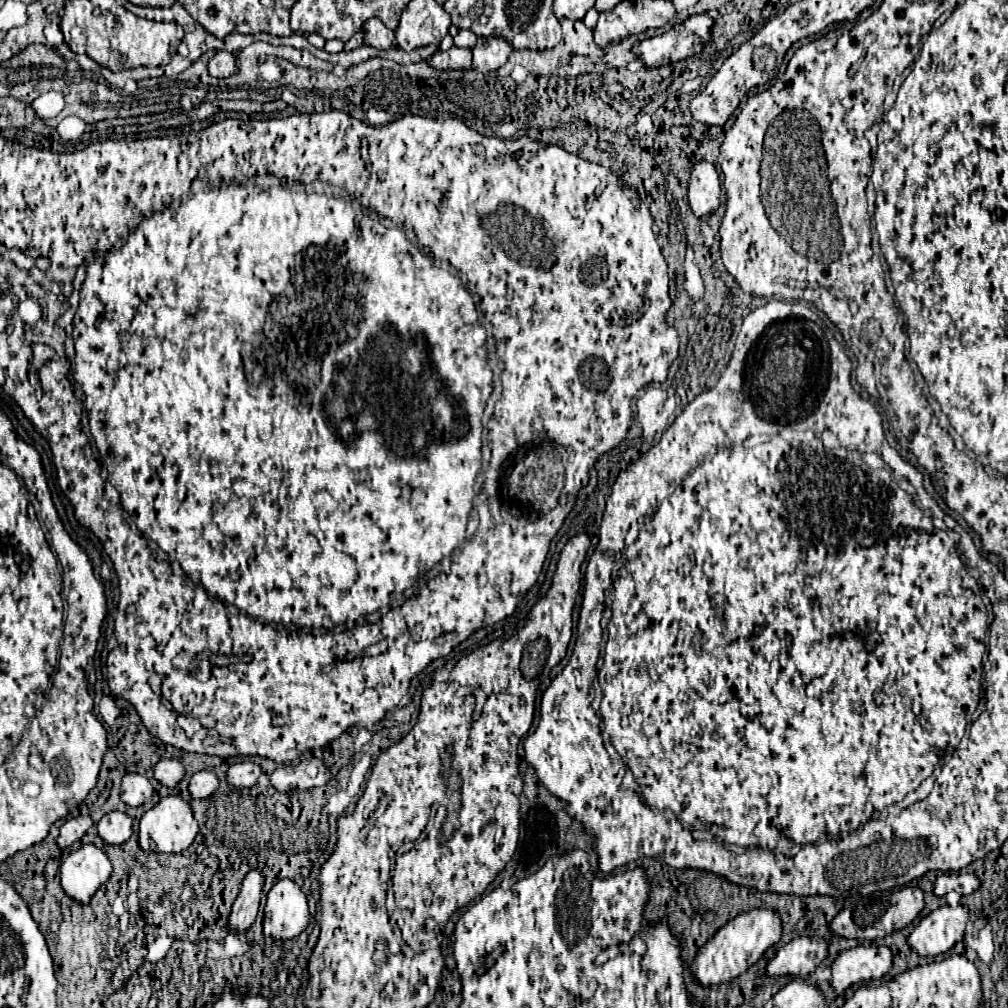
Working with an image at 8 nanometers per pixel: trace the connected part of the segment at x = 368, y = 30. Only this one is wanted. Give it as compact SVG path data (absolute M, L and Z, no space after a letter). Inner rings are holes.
M372 17L364 23L364 41L376 49L392 49L396 43L396 35L380 19Z

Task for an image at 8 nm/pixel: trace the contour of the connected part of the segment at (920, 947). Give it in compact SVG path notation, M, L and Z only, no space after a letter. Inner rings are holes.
M964 905L958 907L940 907L926 915L910 933L908 943L918 955L940 955L954 947L954 943L964 939L966 923L970 921L970 909Z

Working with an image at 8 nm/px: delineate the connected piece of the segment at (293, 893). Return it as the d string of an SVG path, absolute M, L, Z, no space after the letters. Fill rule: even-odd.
M280 879L268 891L264 907L264 935L292 939L306 929L308 921L308 899L302 887L292 879Z

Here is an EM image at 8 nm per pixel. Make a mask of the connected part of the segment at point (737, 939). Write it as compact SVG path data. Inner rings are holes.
M752 909L748 913L736 915L730 923L716 931L716 935L698 951L692 973L702 985L728 983L748 967L752 967L772 945L776 945L782 937L782 919L774 909Z

